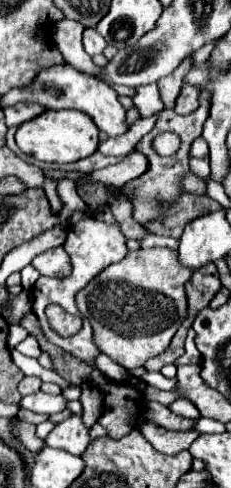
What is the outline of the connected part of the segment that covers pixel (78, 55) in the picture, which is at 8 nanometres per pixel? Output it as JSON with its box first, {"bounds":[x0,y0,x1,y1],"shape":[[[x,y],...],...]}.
{"bounds":[53,18,99,74],"shape":[[[63,18],[59,24],[53,26],[53,44],[59,48],[65,62],[69,62],[73,68],[77,68],[81,72],[91,74],[91,72],[97,72],[99,66],[95,66],[91,62],[91,56],[85,54],[85,50],[81,46],[83,30],[85,28],[79,22]]]}

